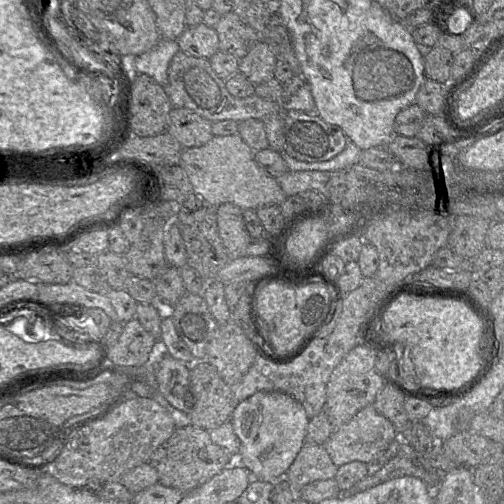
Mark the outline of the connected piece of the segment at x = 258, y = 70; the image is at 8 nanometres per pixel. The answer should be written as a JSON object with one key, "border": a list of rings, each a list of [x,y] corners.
{"border":[[[259,40],[250,51],[239,60],[238,71],[254,85],[274,78],[277,58],[271,47]]]}

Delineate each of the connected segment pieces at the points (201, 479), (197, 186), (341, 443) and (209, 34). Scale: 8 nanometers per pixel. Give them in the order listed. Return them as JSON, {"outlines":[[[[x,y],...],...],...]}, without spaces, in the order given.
{"outlines":[[[[194,425],[176,428],[149,460],[158,473],[159,484],[182,492],[193,490],[235,462],[235,456],[211,440],[208,430]]],[[[239,134],[213,136],[202,146],[184,148],[179,165],[188,175],[192,192],[212,207],[232,203],[242,210],[257,210],[266,205],[280,206],[287,197],[276,178],[256,163],[254,151]]],[[[370,404],[359,410],[347,423],[334,430],[323,445],[332,462],[340,467],[352,461],[364,463],[372,461],[397,438],[399,437],[393,424],[378,413],[373,404]]],[[[204,23],[186,27],[177,43],[181,51],[208,60],[219,51],[219,39],[215,28]]]]}

